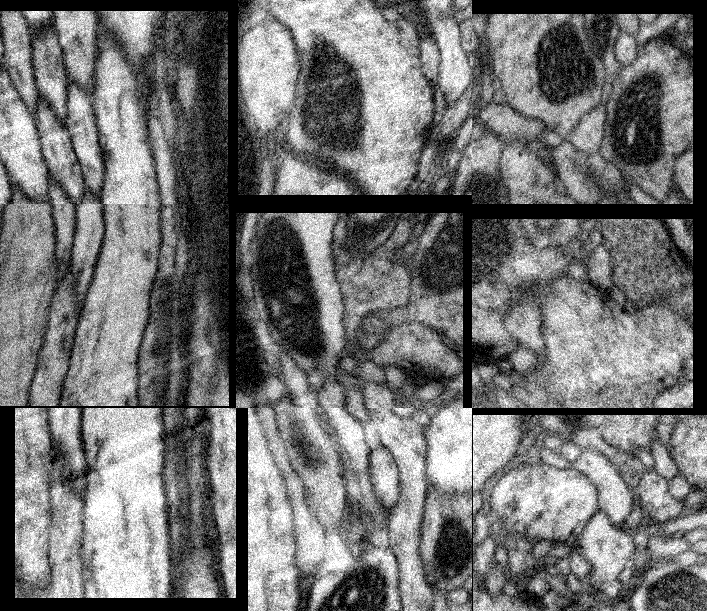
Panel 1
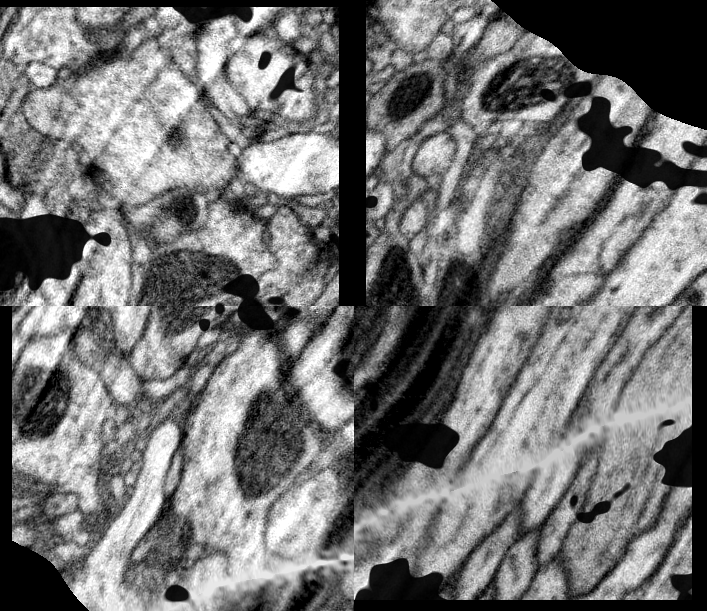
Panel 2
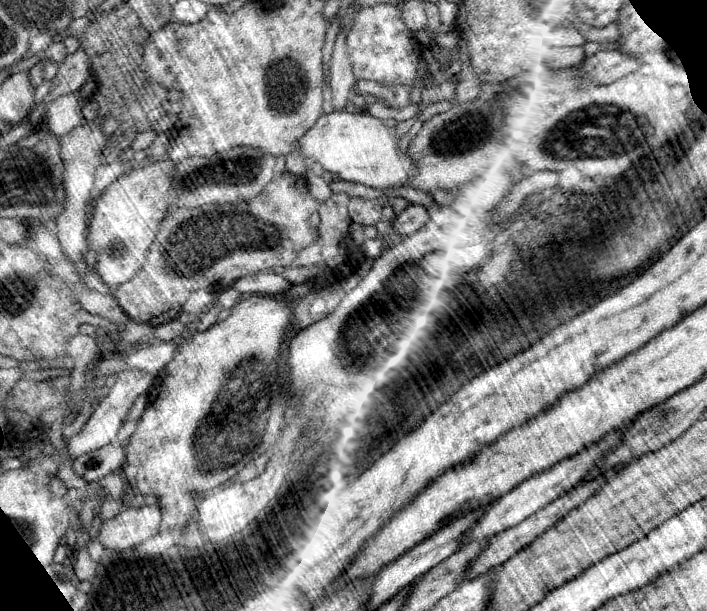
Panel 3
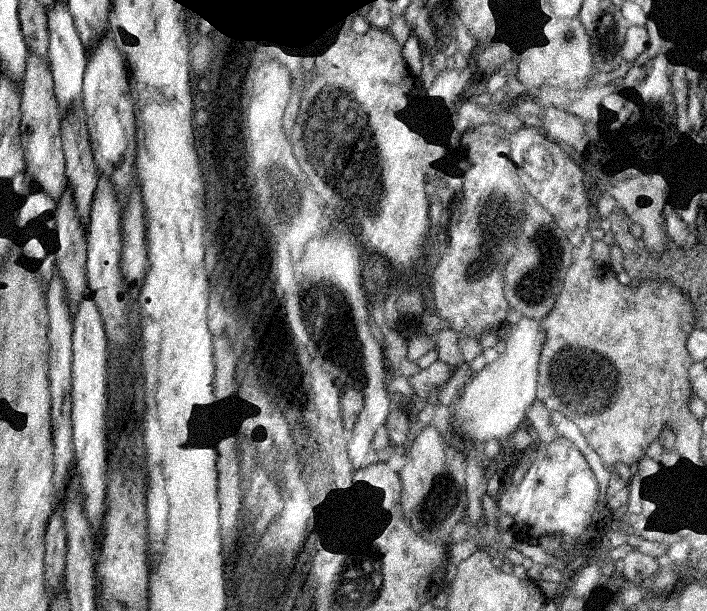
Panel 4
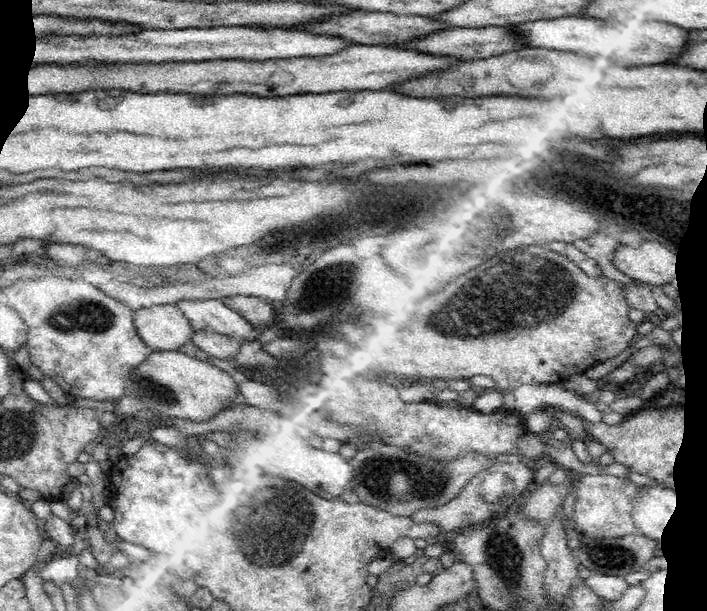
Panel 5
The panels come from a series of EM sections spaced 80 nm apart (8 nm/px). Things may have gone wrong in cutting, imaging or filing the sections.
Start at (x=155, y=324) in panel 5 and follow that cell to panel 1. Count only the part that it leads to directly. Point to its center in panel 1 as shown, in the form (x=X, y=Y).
(x=384, y=477)

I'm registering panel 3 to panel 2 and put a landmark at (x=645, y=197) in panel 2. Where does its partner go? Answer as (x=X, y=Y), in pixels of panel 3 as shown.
(x=664, y=298)

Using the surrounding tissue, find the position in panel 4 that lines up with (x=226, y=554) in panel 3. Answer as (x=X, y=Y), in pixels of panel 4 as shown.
(x=238, y=66)

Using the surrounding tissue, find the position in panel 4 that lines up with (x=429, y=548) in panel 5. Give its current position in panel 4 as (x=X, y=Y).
(x=599, y=227)

